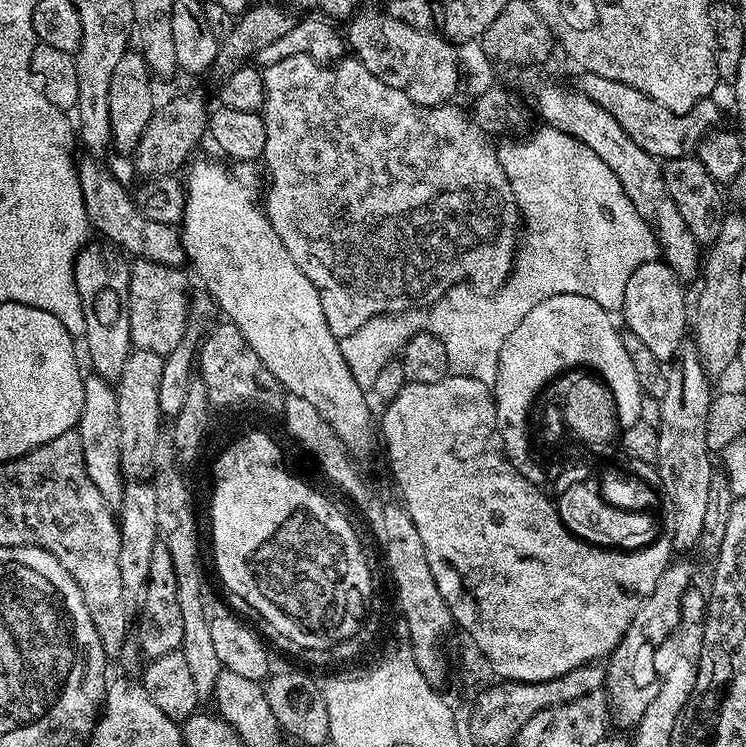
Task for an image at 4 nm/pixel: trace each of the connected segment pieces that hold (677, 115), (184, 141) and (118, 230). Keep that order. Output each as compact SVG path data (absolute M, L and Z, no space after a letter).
M584 72L581 77L579 91L602 106L602 110L614 117L646 154L660 162L693 155L699 149L701 140L719 125L716 123L720 120L720 108L715 99L699 100L689 112L671 112L666 110L666 106L654 102L654 98L642 94L642 90L626 86L626 82L614 82L614 78L602 78L602 74L593 72Z
M196 92L176 96L169 104L161 103L153 112L146 130L142 130L142 138L134 153L136 172L140 178L159 178L179 173L179 168L183 169L189 163L193 155L191 152L199 146L200 139L205 139L209 115L210 107Z
M88 154L76 165L78 186L82 188L82 202L86 202L86 214L89 225L101 232L109 245L115 246L121 253L138 260L153 260L171 268L180 268L185 263L184 247L180 233L171 224L154 222L138 210L133 193L128 192L116 181L116 176L103 164L103 159Z

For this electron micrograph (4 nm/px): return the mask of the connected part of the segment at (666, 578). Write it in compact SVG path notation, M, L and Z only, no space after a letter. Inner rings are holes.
M680 558L669 563L662 578L658 578L658 586L654 586L654 590L642 602L626 634L607 659L603 691L608 698L611 723L620 727L617 729L635 729L642 714L646 714L646 706L650 706L650 702L654 702L654 697L658 694L660 682L656 679L654 670L654 654L658 646L662 646L662 642L666 642L666 638L678 626L682 613L680 603L692 584L692 568L684 560L687 559Z

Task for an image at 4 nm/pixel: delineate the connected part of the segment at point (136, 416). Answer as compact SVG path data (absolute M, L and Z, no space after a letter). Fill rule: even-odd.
M135 349L126 358L126 367L122 369L120 379L114 387L118 398L118 451L122 457L122 472L125 477L151 481L156 469L156 451L162 443L159 408L159 386L165 357L150 350Z

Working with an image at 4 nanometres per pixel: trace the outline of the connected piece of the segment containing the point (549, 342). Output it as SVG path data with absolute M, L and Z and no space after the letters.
M561 290L550 298L538 302L530 314L520 318L518 327L506 338L506 346L502 346L502 354L498 362L498 378L494 385L494 399L496 402L496 425L500 431L500 442L504 446L504 455L530 483L536 484L537 471L532 468L532 459L525 448L524 437L524 412L528 406L529 397L535 392L537 385L544 381L545 377L552 375L564 365L596 365L601 371L605 371L612 387L616 390L620 408L623 411L626 425L634 426L640 420L642 414L642 398L644 391L638 386L638 374L634 374L634 362L630 362L630 354L626 354L626 346L622 346L620 337L621 329L612 325L613 317L605 308L598 306L594 298L586 298L582 294L570 294Z

